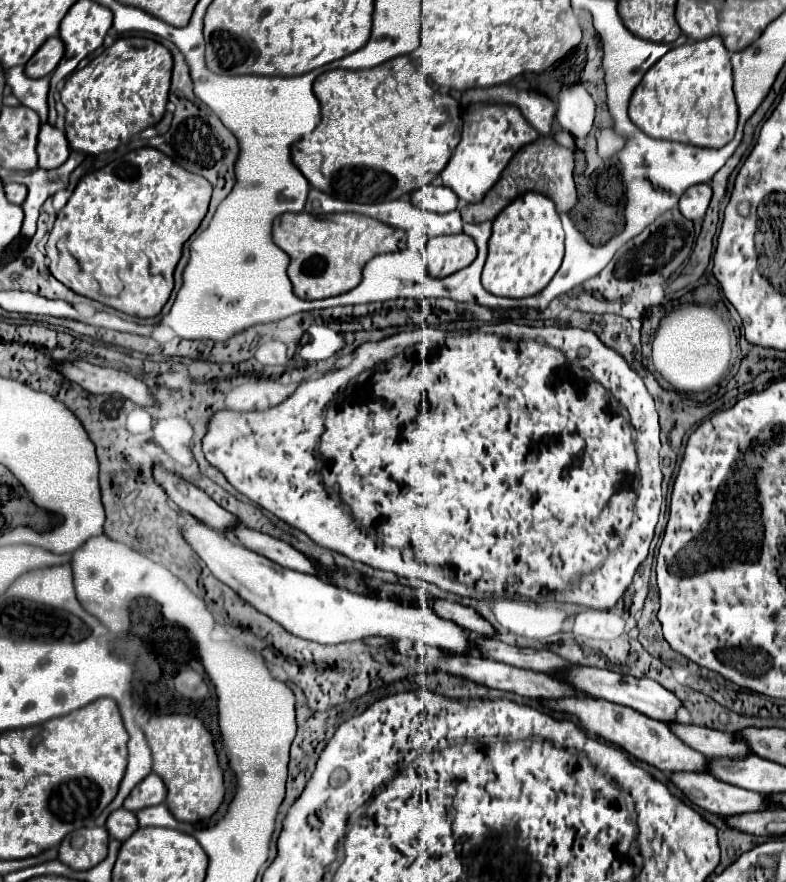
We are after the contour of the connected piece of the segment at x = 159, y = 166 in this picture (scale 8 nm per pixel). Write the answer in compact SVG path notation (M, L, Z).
M143 147L143 149L135 149L127 155L123 155L121 159L115 159L113 163L109 163L107 167L95 171L95 173L89 173L85 177L79 179L73 195L69 197L67 205L57 213L57 219L55 219L55 225L53 229L49 231L49 239L47 239L47 245L45 245L45 253L49 257L49 271L51 275L61 281L63 285L67 285L71 291L83 295L83 297L89 297L89 299L95 299L107 307L113 307L117 311L123 311L127 315L135 315L135 317L155 317L161 313L163 305L167 303L171 291L173 291L173 271L175 271L175 265L177 261L181 259L181 249L183 249L183 243L195 233L195 229L199 227L199 223L203 221L205 213L207 213L207 207L209 207L209 201L211 201L211 183L209 181L203 181L203 177L195 175L195 173L189 173L187 169L175 165L167 155L163 155L161 151L153 149L153 147Z

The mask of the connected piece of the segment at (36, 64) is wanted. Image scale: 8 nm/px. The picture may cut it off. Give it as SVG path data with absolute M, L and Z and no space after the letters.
M51 37L39 47L35 57L31 57L31 61L25 65L25 73L35 79L45 77L59 65L61 57L63 57L63 41L59 37Z

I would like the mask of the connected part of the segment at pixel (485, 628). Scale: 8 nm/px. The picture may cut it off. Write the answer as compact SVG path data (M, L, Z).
M437 599L437 601L431 601L431 611L435 611L441 619L455 621L459 627L463 627L467 631L475 631L479 635L495 635L493 627L467 605Z

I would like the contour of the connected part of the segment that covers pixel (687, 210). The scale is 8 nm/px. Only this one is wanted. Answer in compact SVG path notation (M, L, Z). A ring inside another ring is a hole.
M699 183L683 193L679 201L679 211L689 221L697 221L697 219L703 219L709 201L711 201L711 187L707 183Z

